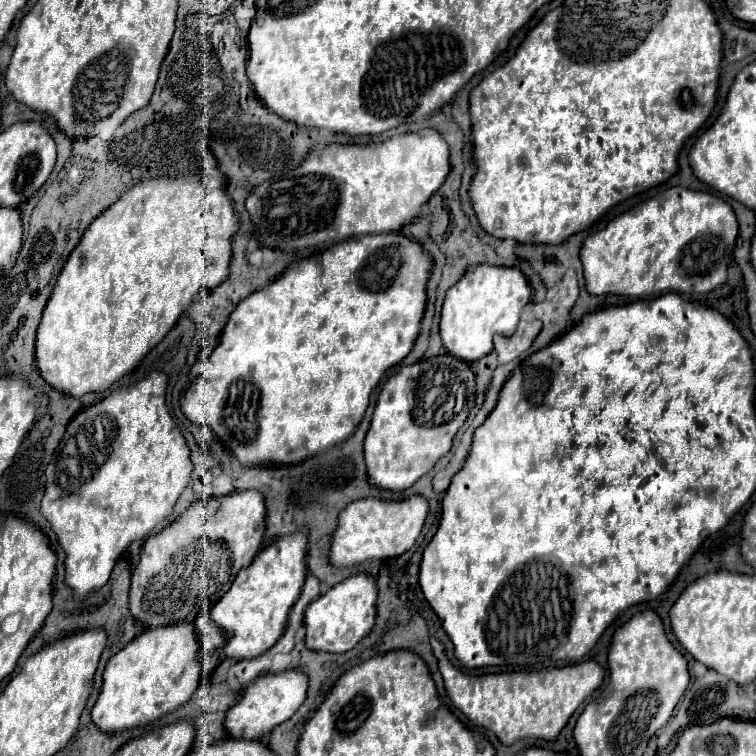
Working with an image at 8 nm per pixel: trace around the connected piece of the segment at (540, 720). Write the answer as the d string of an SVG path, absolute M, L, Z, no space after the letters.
M431 638L431 646L445 680L447 696L469 718L471 724L491 730L505 746L511 746L521 738L539 738L549 742L557 740L571 714L581 706L587 696L591 696L601 686L605 674L595 660L585 660L577 664L567 664L563 668L549 668L539 672L501 672L469 676L449 662L437 638Z

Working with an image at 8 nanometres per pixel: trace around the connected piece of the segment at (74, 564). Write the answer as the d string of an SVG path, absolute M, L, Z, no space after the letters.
M155 372L155 374L145 376L141 382L133 384L133 386L119 388L119 390L111 392L103 402L81 410L69 422L67 432L61 438L61 444L57 446L57 450L53 454L53 460L47 466L47 486L45 486L45 496L41 500L41 514L49 520L51 530L57 534L57 540L59 540L61 548L67 554L67 558L65 558L65 584L73 590L73 598L75 600L85 600L89 594L93 594L93 592L97 592L97 590L101 590L105 586L105 582L109 580L109 574L111 574L117 558L121 558L121 554L129 548L129 544L133 540L141 540L143 536L147 536L161 520L165 520L173 512L175 502L179 500L181 492L185 490L185 486L189 482L189 476L191 476L191 470L193 470L193 464L191 464L191 458L189 458L189 448L185 444L185 438L183 438L181 430L177 428L177 424L169 416L169 410L167 410L165 398L163 398L165 396L165 388L167 388L167 376Z

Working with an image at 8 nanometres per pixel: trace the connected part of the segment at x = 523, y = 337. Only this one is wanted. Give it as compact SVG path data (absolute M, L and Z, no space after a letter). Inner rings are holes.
M525 320L509 336L495 336L495 352L499 364L507 364L519 354L523 354L535 340L541 330L541 320Z

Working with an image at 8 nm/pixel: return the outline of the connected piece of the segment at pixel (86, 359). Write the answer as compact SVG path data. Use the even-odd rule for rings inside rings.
M209 152L201 169L191 176L151 178L125 192L85 230L43 310L35 342L35 364L43 380L63 394L81 398L87 392L103 392L129 374L175 326L201 288L215 288L227 278L231 236L237 228L239 222L231 196L225 192L223 174Z

